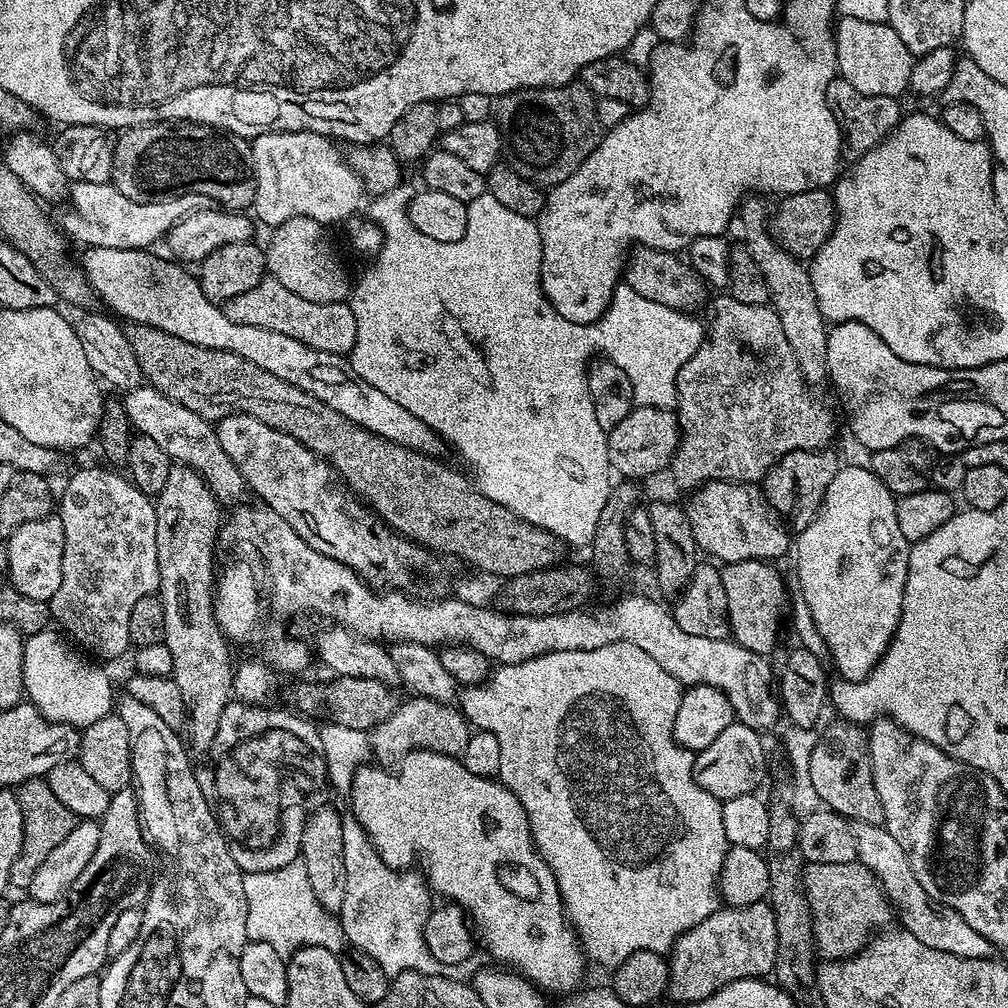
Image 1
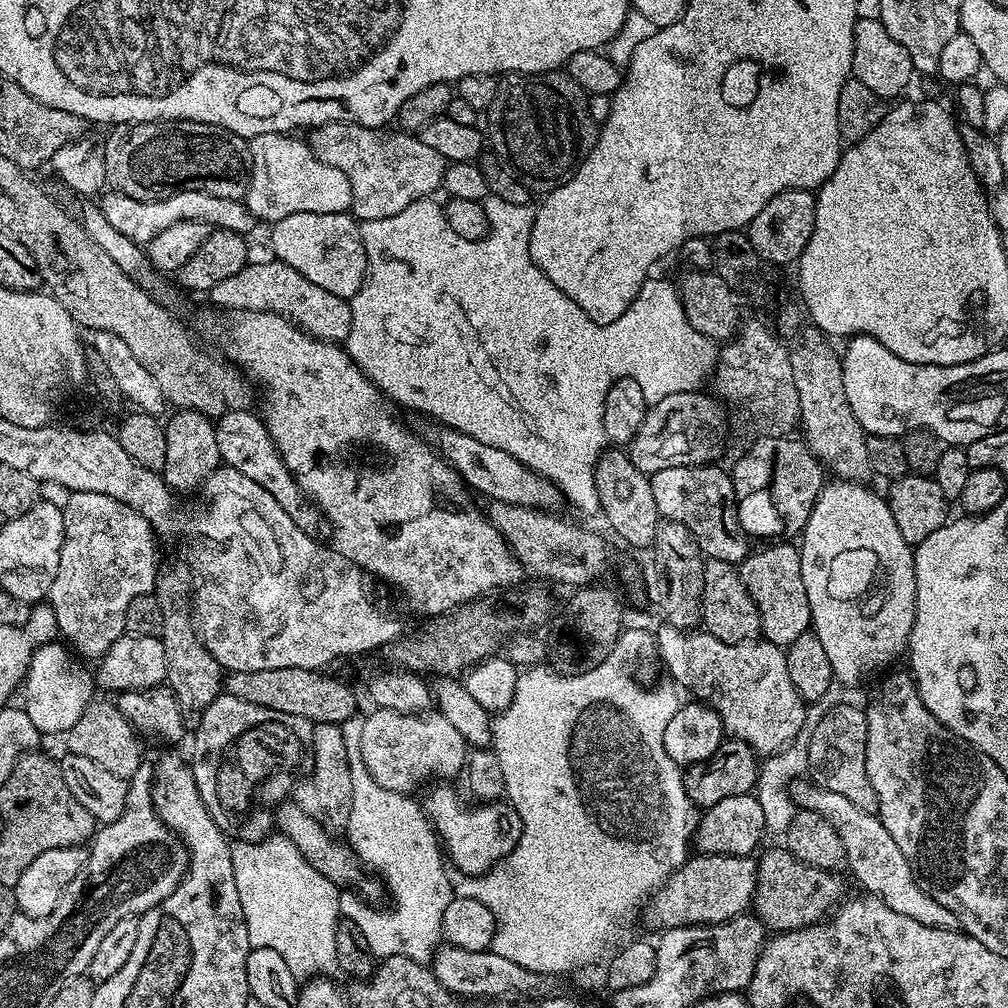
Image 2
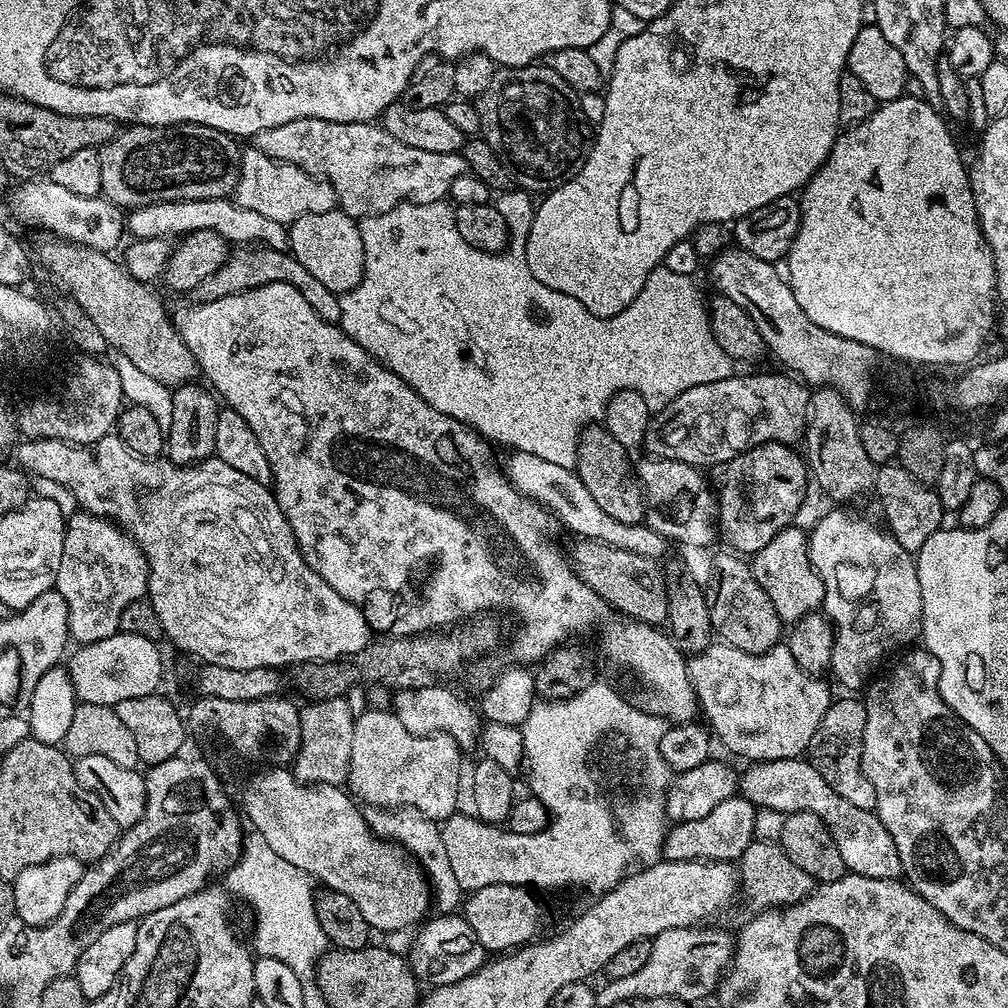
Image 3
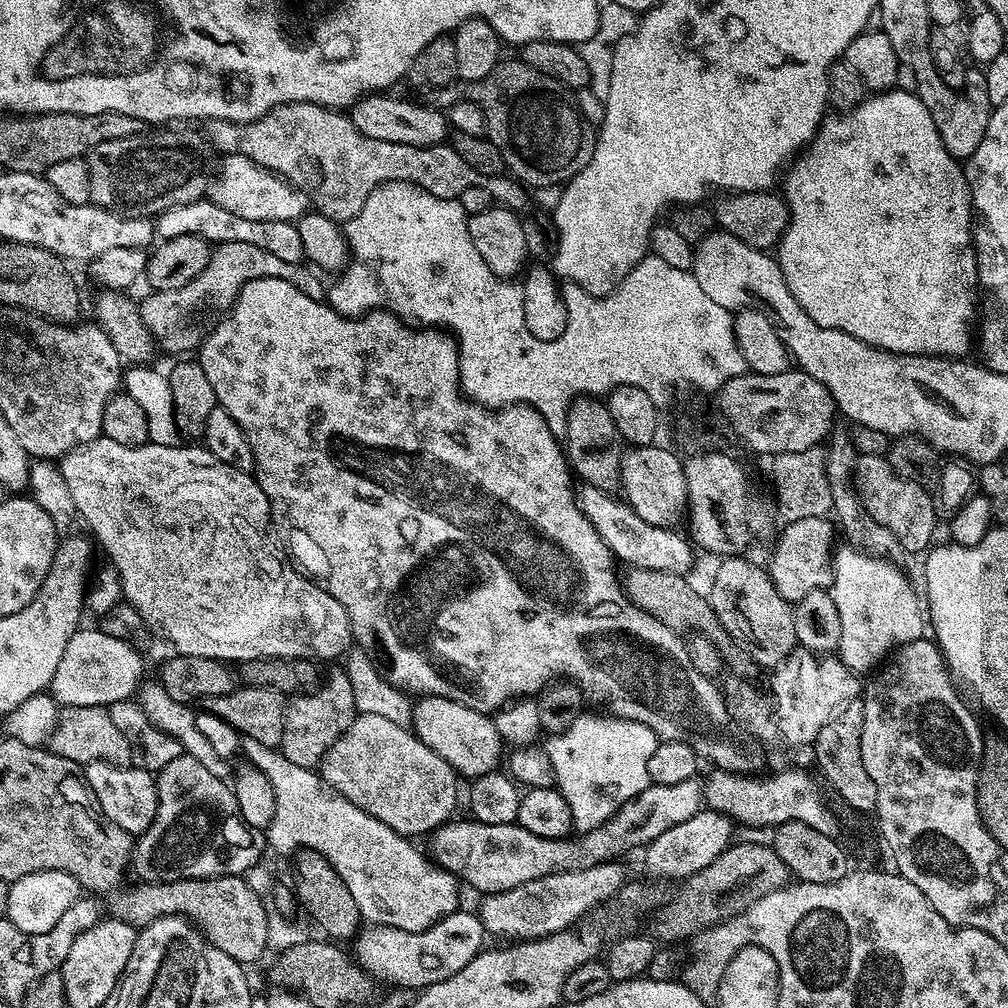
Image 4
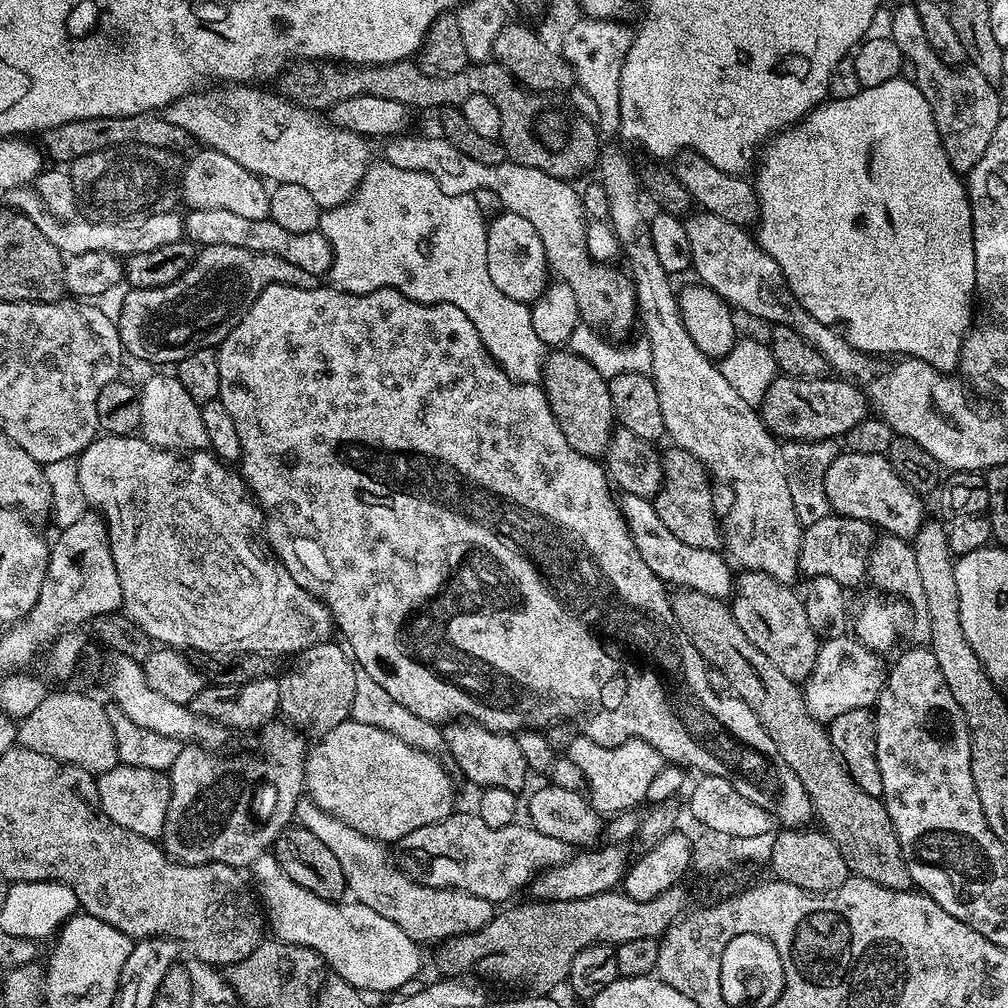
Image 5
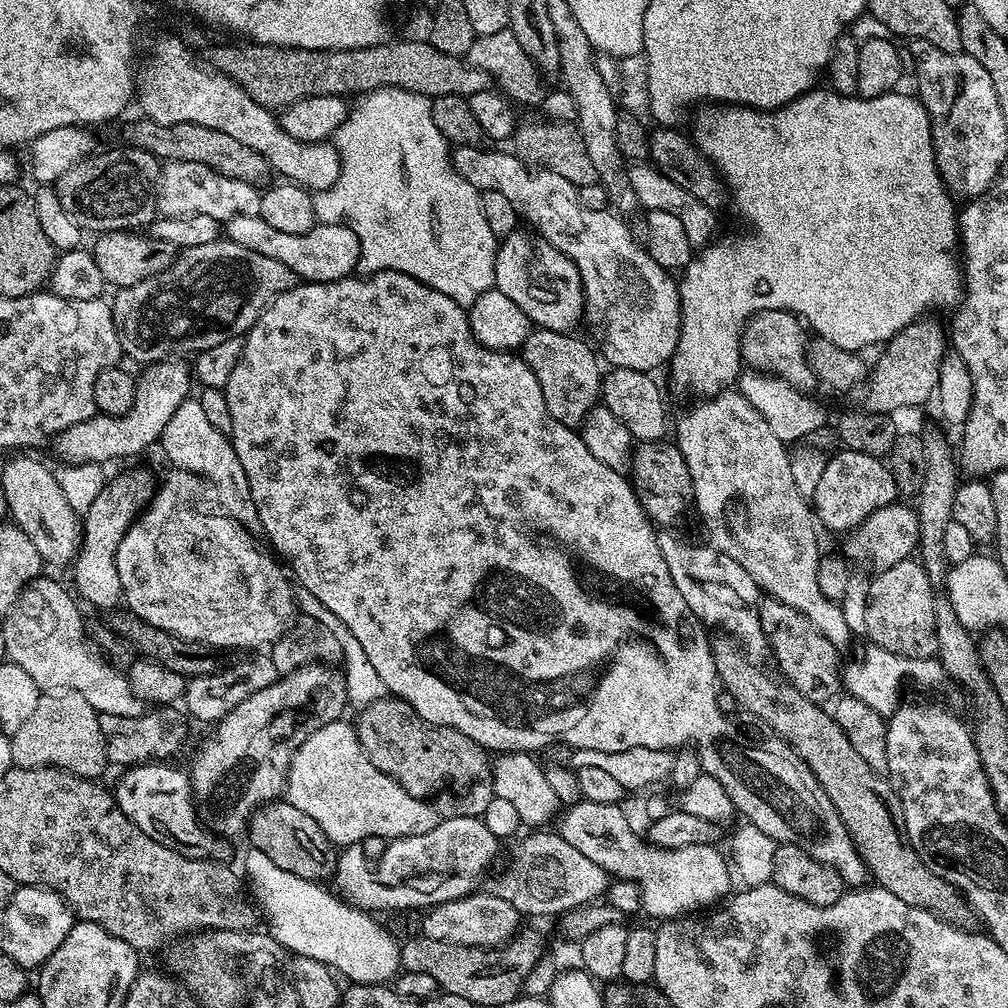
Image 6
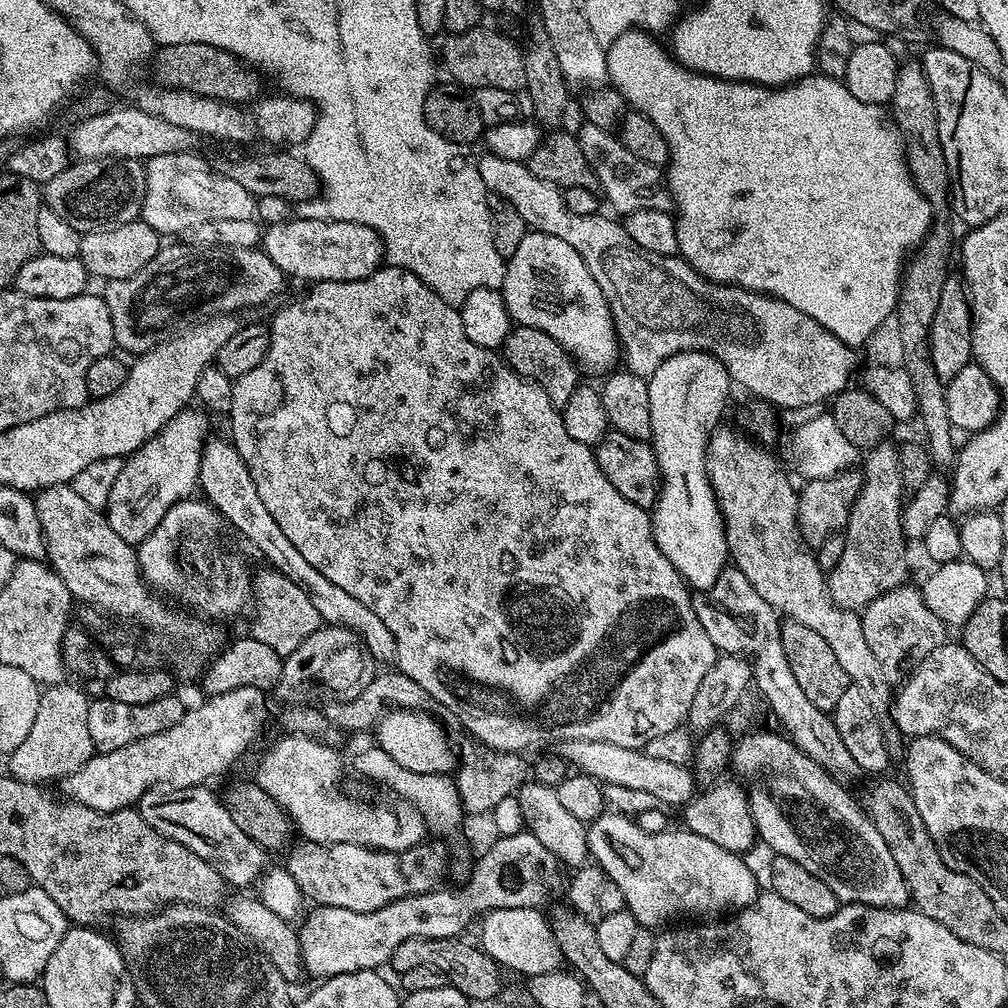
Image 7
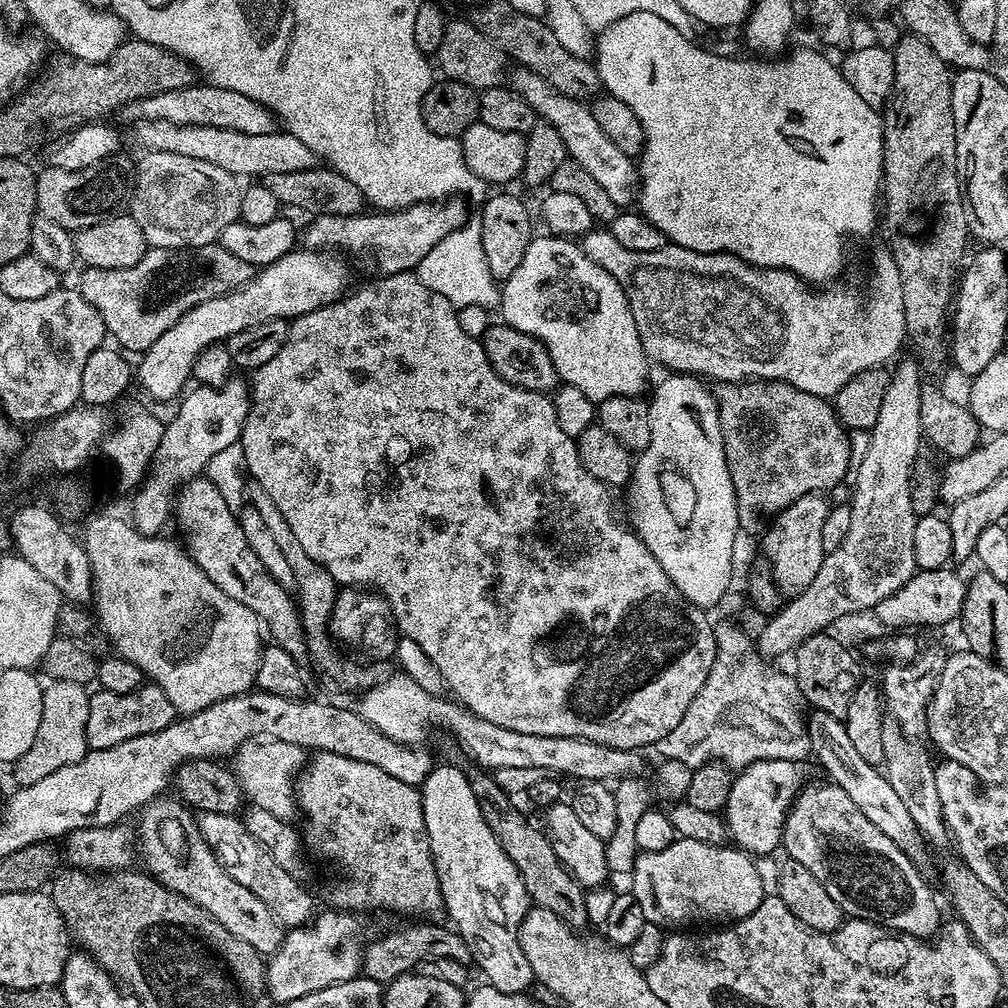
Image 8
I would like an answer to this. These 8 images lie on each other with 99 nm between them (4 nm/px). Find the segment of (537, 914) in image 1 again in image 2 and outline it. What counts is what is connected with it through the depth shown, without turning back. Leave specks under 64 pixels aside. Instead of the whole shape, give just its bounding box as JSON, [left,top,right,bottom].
[422,788,524,878]

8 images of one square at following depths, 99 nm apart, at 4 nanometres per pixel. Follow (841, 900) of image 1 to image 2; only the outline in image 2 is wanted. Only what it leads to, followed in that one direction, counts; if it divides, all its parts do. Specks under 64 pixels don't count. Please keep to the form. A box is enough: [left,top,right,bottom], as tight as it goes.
[755,847,844,933]

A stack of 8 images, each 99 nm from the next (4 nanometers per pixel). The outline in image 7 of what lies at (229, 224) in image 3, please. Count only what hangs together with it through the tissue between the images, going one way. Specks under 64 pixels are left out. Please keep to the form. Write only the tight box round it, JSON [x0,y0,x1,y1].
[262,218,384,282]

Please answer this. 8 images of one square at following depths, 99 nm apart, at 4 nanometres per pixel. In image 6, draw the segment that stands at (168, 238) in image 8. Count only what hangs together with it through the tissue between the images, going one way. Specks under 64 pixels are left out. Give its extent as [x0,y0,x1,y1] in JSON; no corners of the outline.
[156,160,261,222]

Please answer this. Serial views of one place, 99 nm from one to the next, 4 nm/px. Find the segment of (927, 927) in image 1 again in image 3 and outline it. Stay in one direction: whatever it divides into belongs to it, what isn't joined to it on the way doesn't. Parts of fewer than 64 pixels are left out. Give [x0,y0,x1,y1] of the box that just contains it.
[738,759,902,880]

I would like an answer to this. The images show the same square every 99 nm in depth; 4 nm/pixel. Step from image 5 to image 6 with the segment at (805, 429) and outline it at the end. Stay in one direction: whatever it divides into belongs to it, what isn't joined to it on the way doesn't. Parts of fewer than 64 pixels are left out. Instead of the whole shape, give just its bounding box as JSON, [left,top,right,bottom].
[863,318,946,414]

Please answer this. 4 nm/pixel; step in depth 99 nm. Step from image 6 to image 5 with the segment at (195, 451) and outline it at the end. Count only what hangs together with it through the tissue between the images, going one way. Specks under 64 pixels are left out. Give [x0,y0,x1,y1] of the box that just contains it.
[140,374,208,451]

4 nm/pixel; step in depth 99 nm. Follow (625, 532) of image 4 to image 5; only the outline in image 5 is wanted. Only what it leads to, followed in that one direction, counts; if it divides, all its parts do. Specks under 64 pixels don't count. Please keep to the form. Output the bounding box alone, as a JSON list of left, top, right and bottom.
[618,492,734,598]

